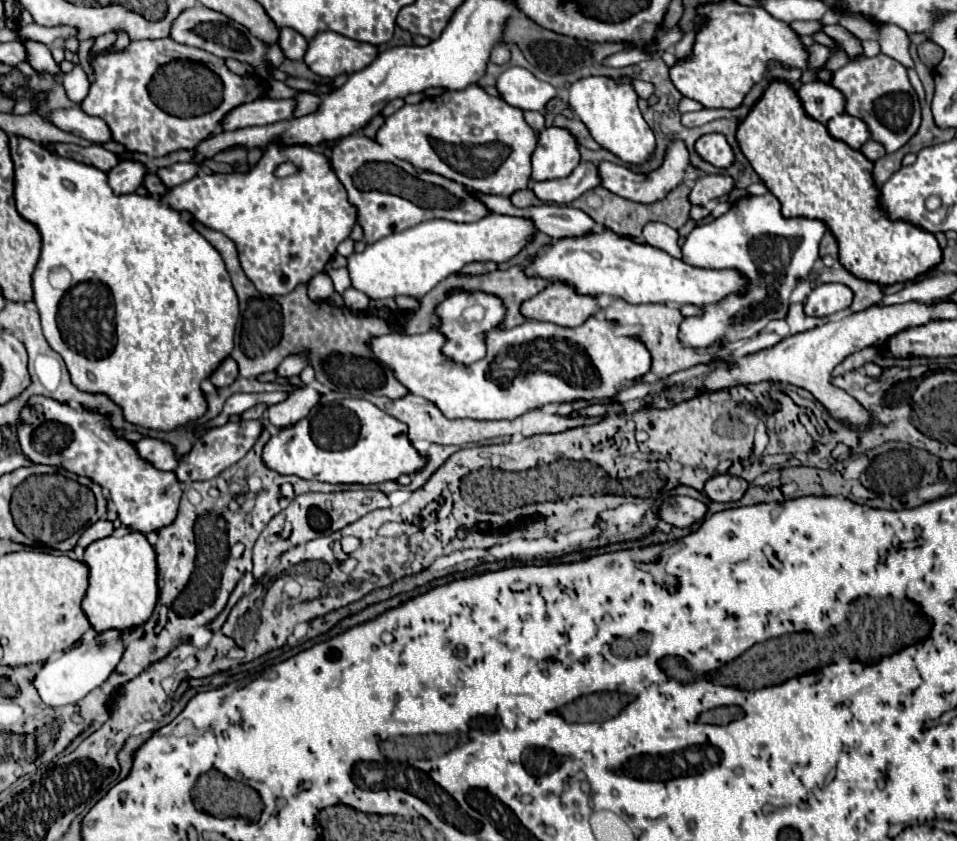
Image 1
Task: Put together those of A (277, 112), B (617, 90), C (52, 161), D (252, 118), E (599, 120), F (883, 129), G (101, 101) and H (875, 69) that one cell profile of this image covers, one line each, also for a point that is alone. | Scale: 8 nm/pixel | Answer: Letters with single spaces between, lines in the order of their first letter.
A D
B E
C
F H
G

